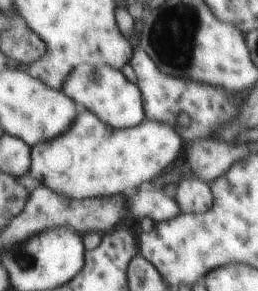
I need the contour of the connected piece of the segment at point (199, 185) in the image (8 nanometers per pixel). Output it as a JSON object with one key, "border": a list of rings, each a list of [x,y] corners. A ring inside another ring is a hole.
{"border":[[[183,177],[177,191],[177,205],[183,213],[203,213],[209,211],[213,197],[211,197],[210,184],[203,183],[197,178]]]}

